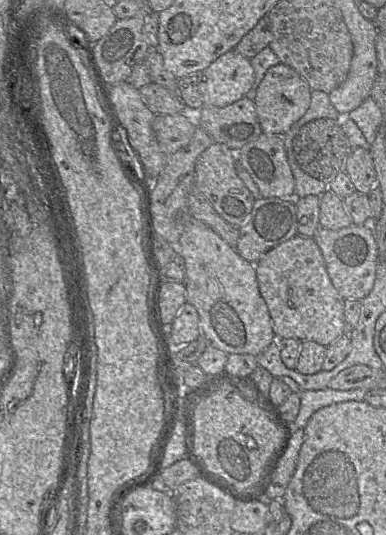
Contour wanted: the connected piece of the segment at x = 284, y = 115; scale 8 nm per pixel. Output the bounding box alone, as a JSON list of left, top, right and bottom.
[254,65,310,137]

